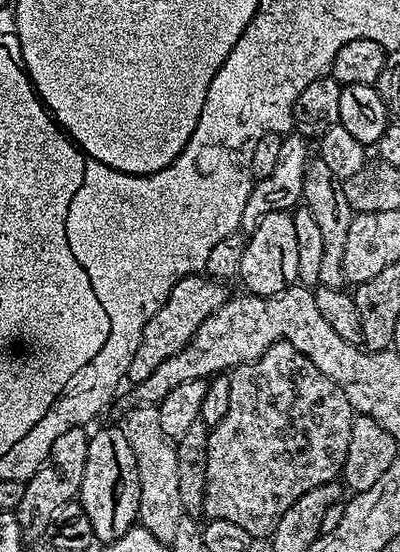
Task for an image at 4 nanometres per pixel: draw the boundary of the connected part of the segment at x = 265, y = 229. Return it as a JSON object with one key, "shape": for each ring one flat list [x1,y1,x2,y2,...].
{"shape":[[286,211,265,213,255,224,253,233,249,234,245,242,246,250,240,259,238,277,247,285,249,292,255,297,278,297,286,292,298,281,298,268,300,267,300,251,296,241,296,223,293,216]]}

